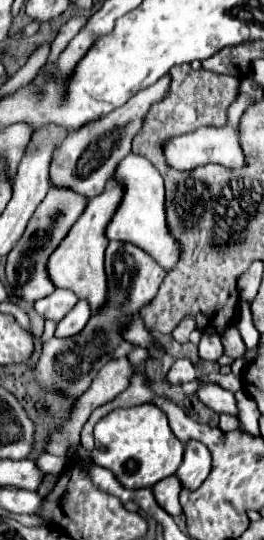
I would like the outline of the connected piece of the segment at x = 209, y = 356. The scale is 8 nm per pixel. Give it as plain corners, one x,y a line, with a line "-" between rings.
204,332
200,338
200,344
198,344
198,354
202,360
218,360
224,354
220,334

